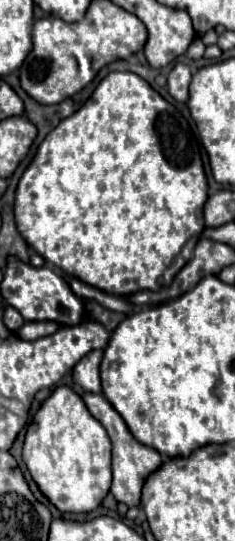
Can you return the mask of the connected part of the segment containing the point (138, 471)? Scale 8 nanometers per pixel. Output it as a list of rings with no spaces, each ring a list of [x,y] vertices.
[[[81,391],[79,393],[89,409],[89,413],[107,429],[107,435],[113,443],[113,485],[111,485],[111,493],[115,495],[117,501],[125,503],[125,505],[139,505],[139,497],[141,497],[141,487],[143,487],[143,481],[145,477],[155,471],[161,463],[163,463],[163,457],[147,447],[147,445],[141,445],[133,435],[131,431],[127,429],[125,421],[121,419],[121,415],[117,415],[117,411],[113,409],[113,405],[101,395],[101,393],[89,393],[89,391]]]

